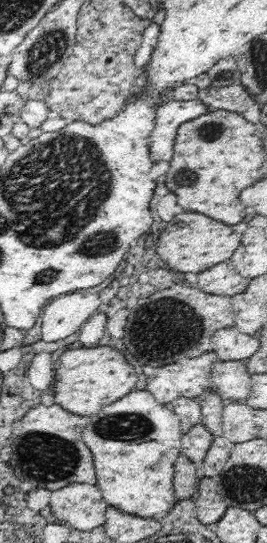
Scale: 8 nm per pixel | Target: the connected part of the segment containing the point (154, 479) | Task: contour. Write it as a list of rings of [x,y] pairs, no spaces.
[[[146,389],[103,407],[83,429],[83,441],[95,457],[96,485],[108,506],[137,517],[160,519],[177,501],[174,463],[181,454],[179,417]]]

